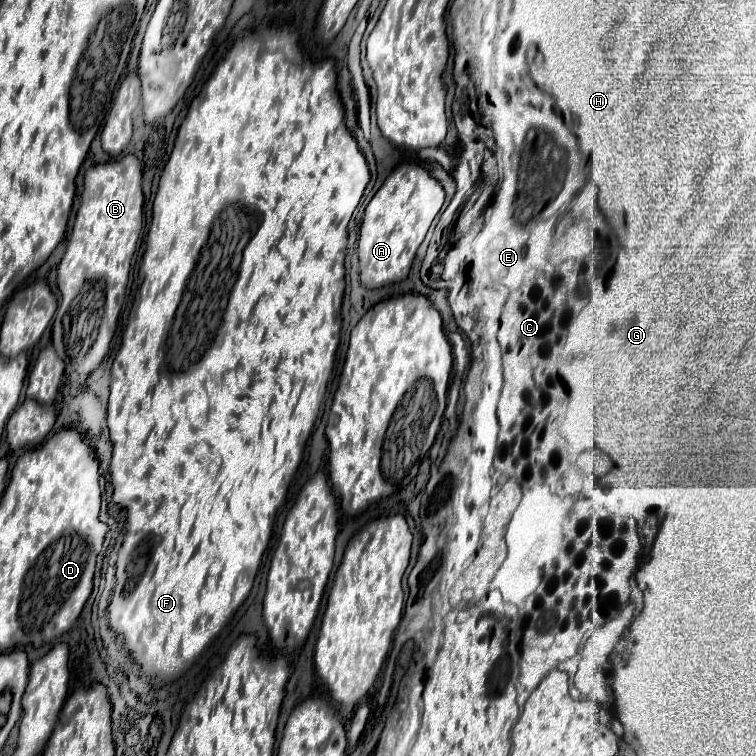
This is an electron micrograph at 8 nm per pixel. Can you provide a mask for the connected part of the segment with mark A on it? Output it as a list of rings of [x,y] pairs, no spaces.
[[[400,164],[364,210],[358,238],[358,274],[364,288],[380,288],[408,276],[418,246],[444,204],[444,188],[418,164]]]

